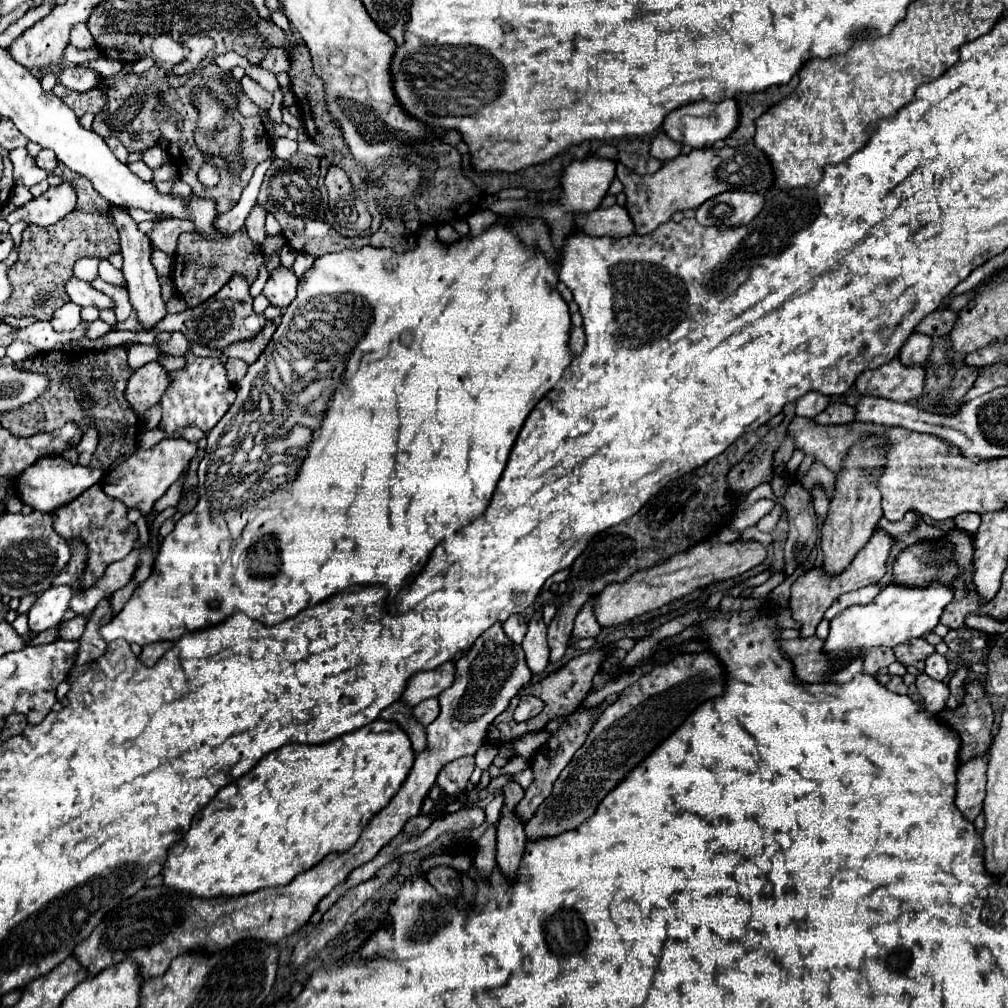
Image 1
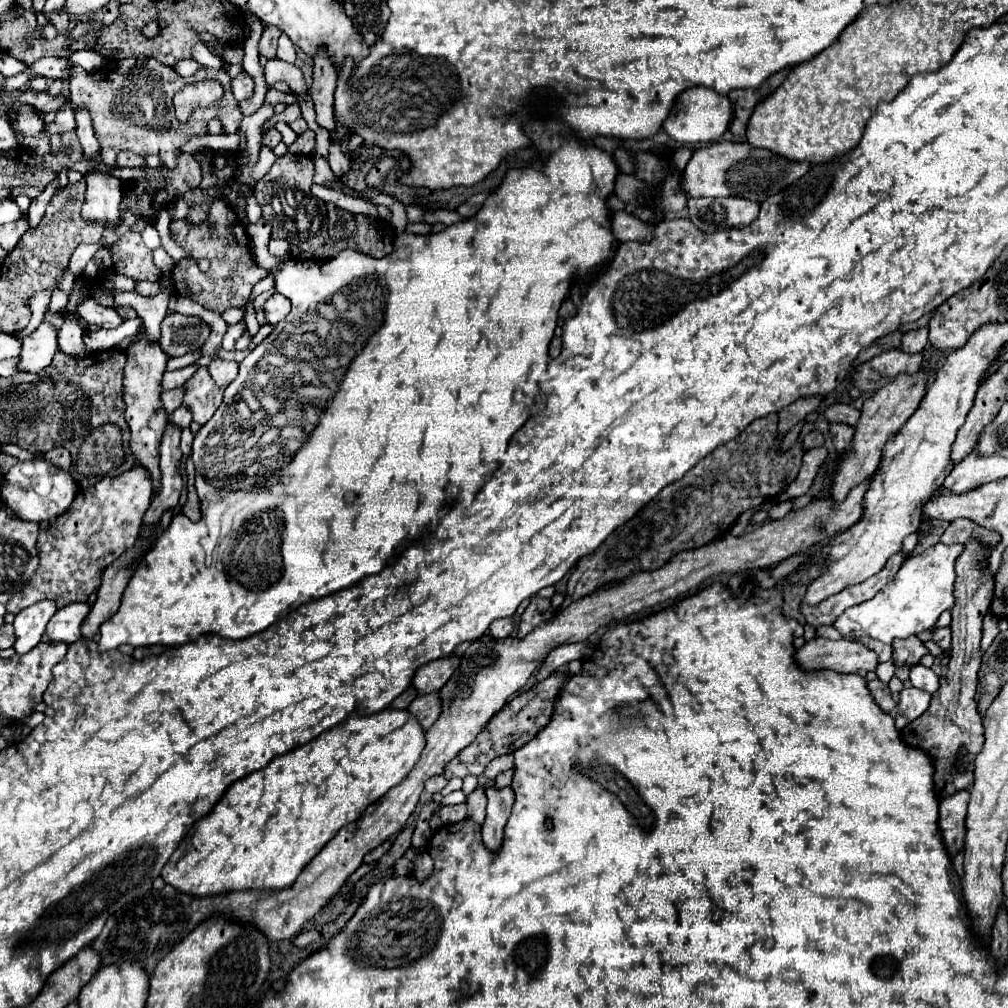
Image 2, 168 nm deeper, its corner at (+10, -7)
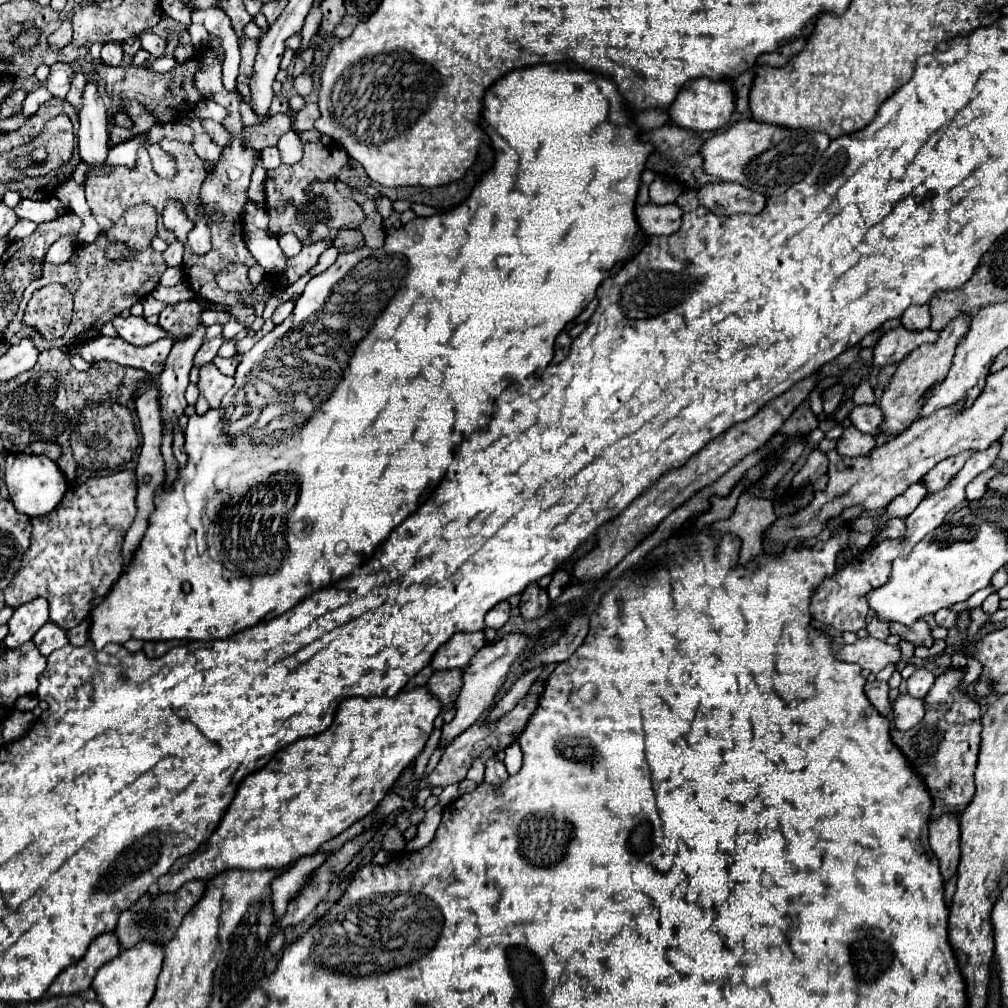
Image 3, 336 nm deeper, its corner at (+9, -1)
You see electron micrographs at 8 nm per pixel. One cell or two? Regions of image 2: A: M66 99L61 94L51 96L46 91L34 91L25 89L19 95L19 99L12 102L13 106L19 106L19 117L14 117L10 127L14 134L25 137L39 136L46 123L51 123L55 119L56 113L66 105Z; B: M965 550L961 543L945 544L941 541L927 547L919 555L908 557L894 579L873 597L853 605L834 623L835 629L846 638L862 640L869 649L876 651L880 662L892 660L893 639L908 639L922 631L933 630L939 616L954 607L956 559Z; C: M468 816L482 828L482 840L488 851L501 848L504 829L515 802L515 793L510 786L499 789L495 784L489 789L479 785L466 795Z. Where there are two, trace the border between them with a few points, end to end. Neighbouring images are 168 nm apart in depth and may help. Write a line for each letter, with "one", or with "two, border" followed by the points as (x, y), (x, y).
A: two, border (18, 105), (28, 103), (35, 109), (39, 117), (46, 122)
B: two, border (861, 639), (863, 637), (871, 637), (891, 644)
C: two, border (485, 790), (486, 805), (482, 824)

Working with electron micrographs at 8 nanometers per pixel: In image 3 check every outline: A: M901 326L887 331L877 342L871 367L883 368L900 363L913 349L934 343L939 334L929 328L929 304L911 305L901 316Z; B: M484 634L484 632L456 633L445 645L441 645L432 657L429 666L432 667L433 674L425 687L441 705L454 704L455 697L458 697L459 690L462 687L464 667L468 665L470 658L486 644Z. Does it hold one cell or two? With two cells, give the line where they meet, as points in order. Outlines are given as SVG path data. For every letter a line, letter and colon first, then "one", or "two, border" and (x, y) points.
A: two, border (901, 326), (903, 325), (910, 331), (921, 331), (928, 328)
B: two, border (462, 670), (460, 668), (453, 668), (433, 671)

